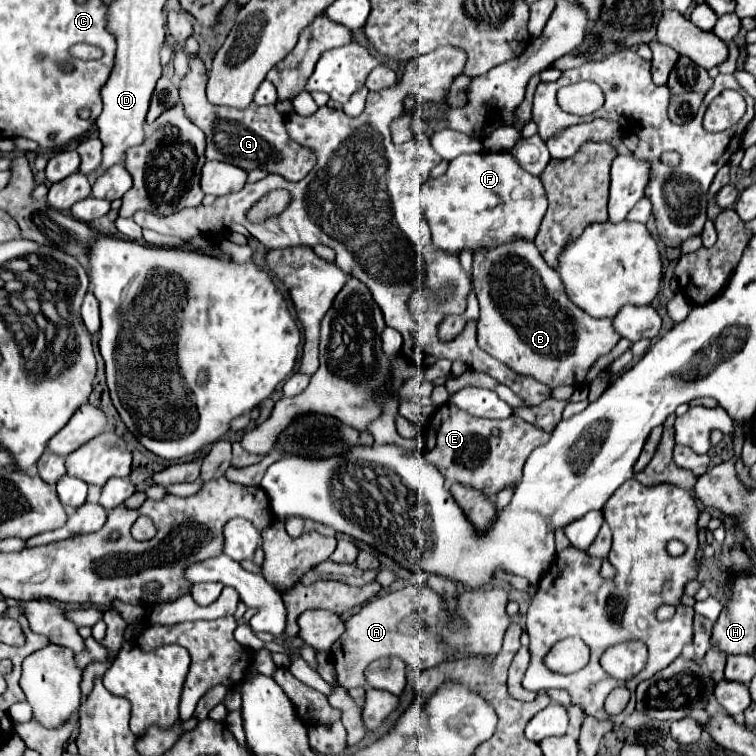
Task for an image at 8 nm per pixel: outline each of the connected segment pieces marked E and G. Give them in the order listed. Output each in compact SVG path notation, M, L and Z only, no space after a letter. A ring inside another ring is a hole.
M443 404L437 408L431 418L427 440L425 440L425 458L439 466L441 474L447 480L461 482L465 486L483 490L489 496L495 496L505 486L513 486L521 478L521 470L529 454L545 444L549 434L519 416L511 416L505 420L487 420L465 414L453 404ZM493 428L501 430L501 438L491 434Z
M189 56L189 72L179 80L179 98L185 106L187 118L205 132L207 160L221 160L243 170L263 168L271 174L279 174L289 182L299 182L309 174L309 170L317 164L317 156L307 146L301 146L289 140L285 130L285 118L275 110L275 106L257 106L249 104L245 110L229 108L229 106L213 106L205 96L207 72L205 64L199 56Z

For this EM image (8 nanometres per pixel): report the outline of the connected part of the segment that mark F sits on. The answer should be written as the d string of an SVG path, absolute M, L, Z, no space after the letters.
M477 152L477 154L461 154L455 160L449 162L449 170L437 178L427 180L423 188L419 190L419 206L423 208L431 232L433 232L433 244L437 248L449 250L459 254L465 248L477 250L477 248L493 248L499 246L515 236L521 236L525 240L533 240L539 224L547 210L547 196L545 188L539 178L525 172L513 154L491 154L491 152Z

